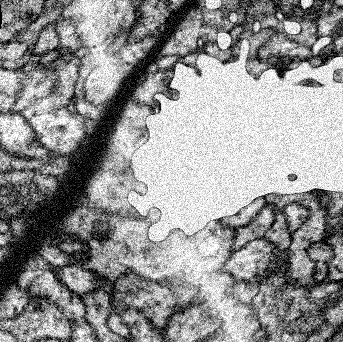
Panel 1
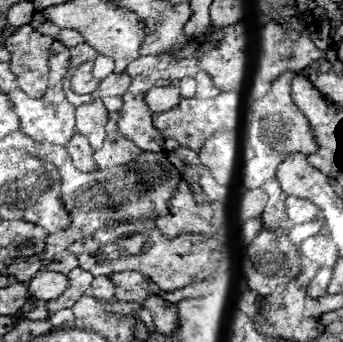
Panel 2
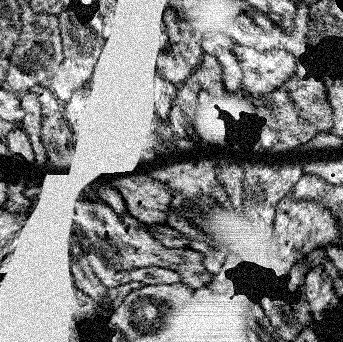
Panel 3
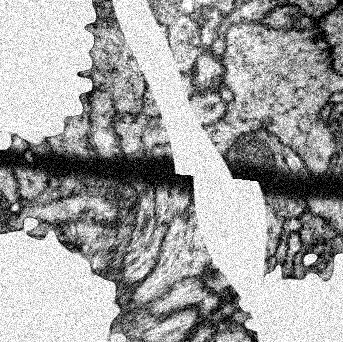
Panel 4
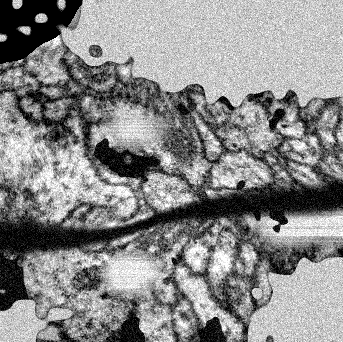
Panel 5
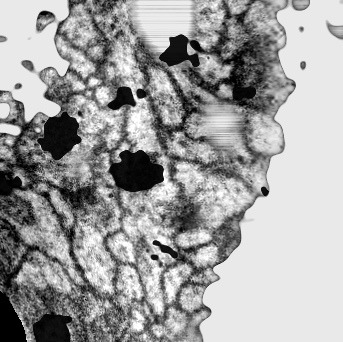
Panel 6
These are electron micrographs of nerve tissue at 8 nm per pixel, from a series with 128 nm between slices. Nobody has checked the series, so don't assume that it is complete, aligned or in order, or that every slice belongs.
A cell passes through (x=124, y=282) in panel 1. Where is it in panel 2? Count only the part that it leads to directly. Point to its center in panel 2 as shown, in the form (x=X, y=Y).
(x=195, y=313)

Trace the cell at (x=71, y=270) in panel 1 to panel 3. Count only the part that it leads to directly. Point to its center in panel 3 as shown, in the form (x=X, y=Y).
(x=19, y=146)

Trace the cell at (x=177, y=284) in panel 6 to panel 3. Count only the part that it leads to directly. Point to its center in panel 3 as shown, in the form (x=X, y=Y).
(x=185, y=47)

